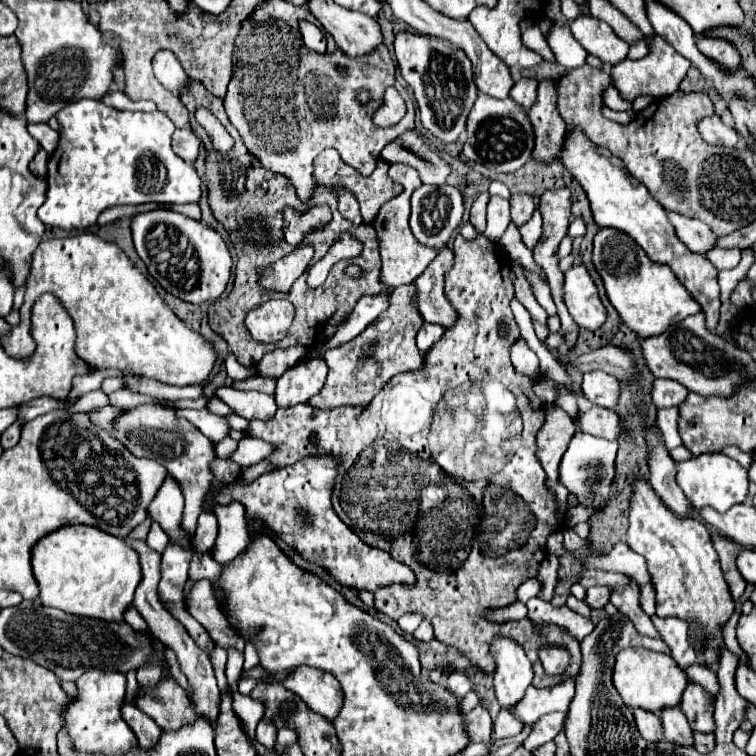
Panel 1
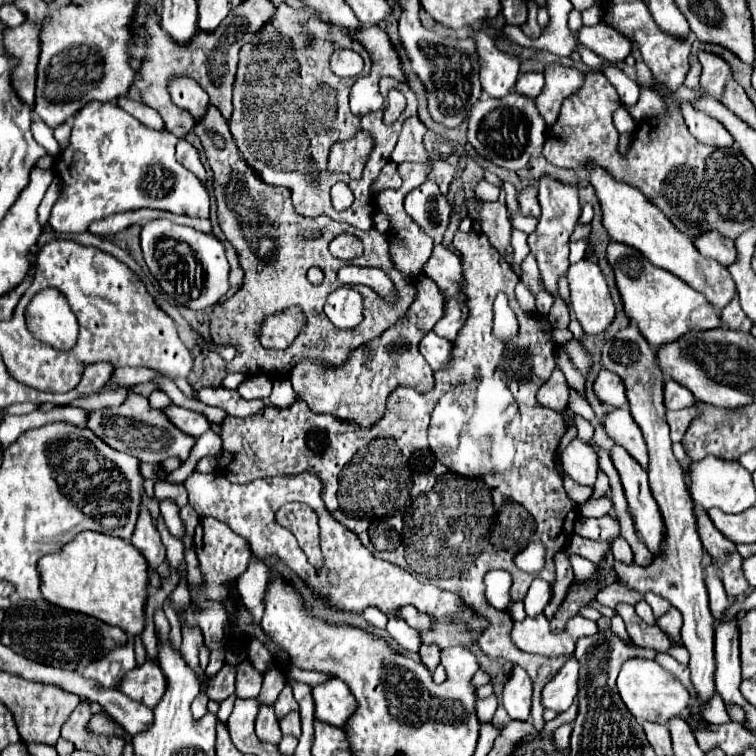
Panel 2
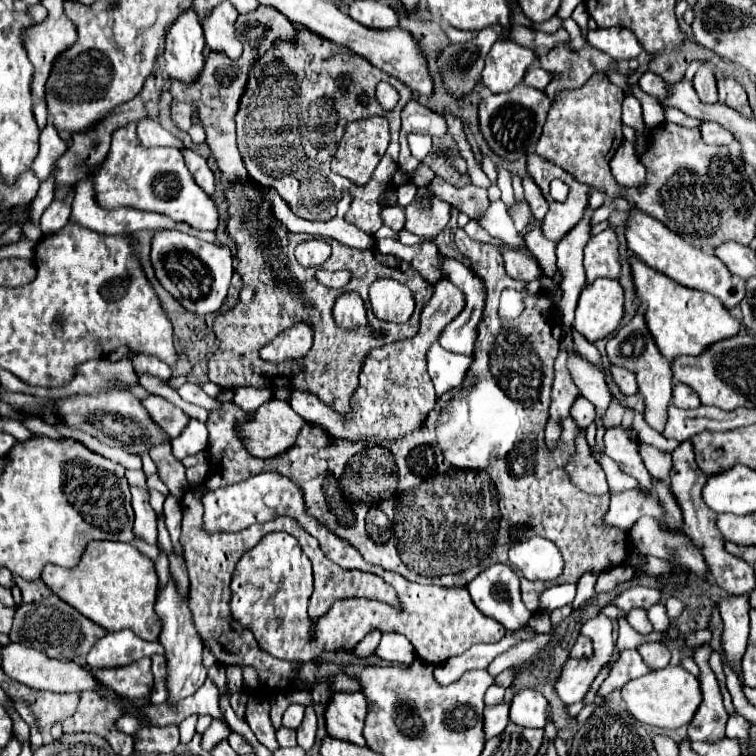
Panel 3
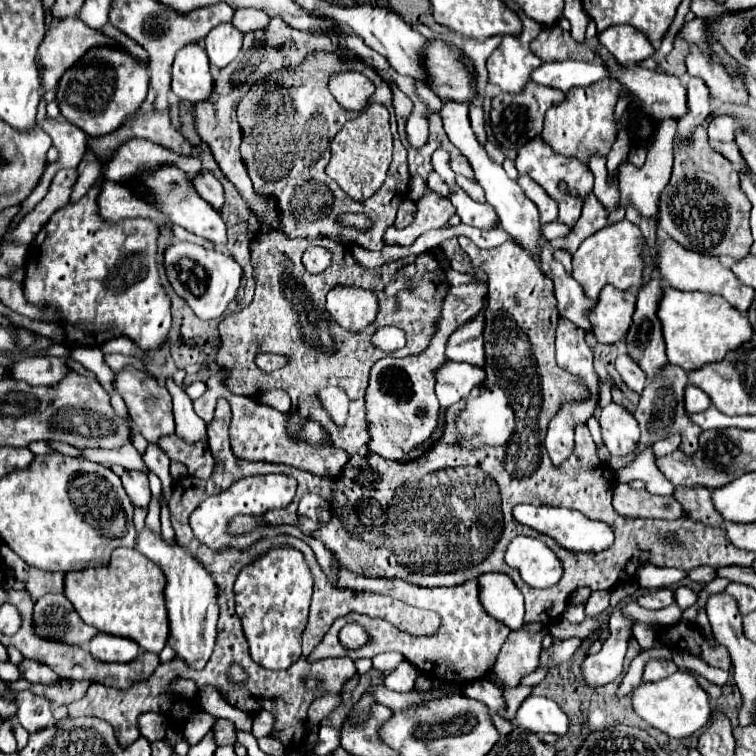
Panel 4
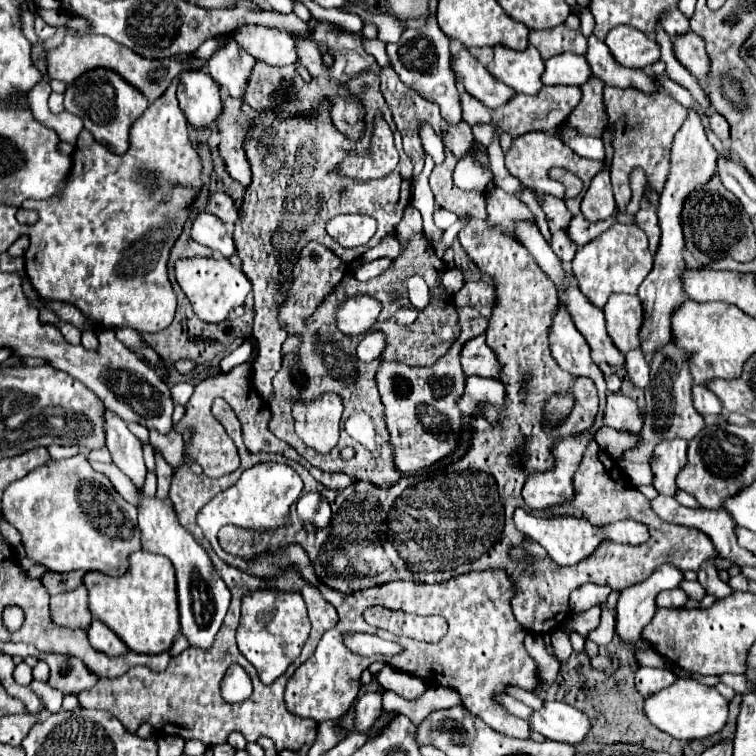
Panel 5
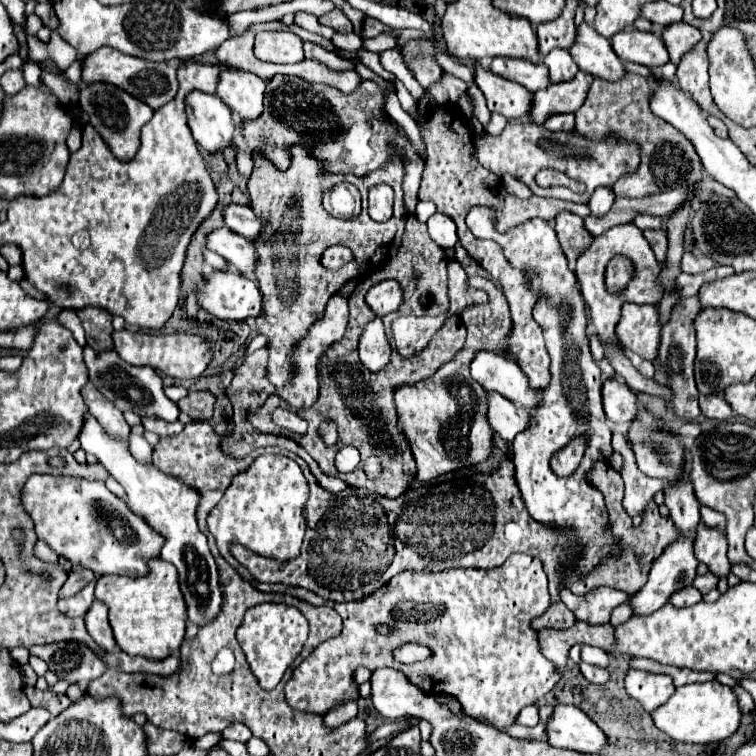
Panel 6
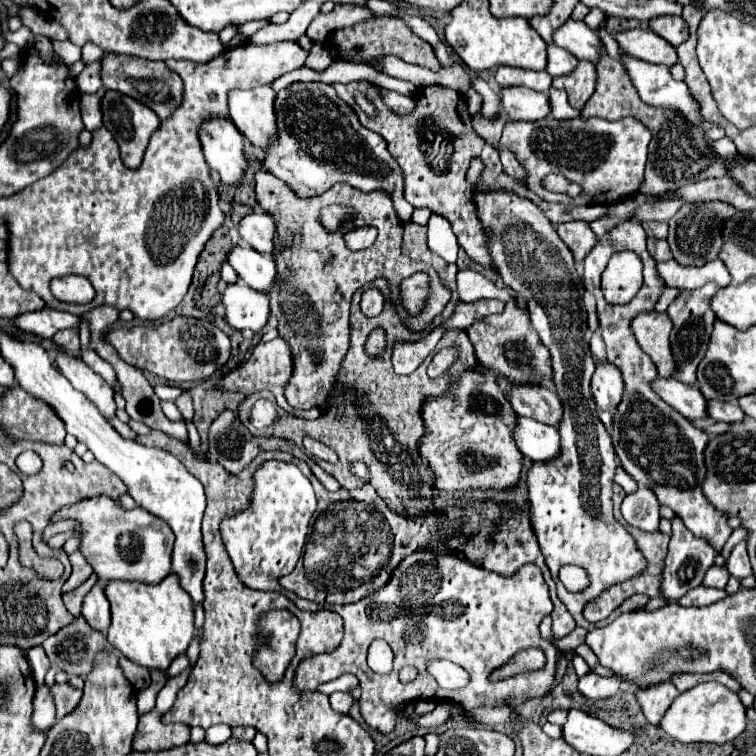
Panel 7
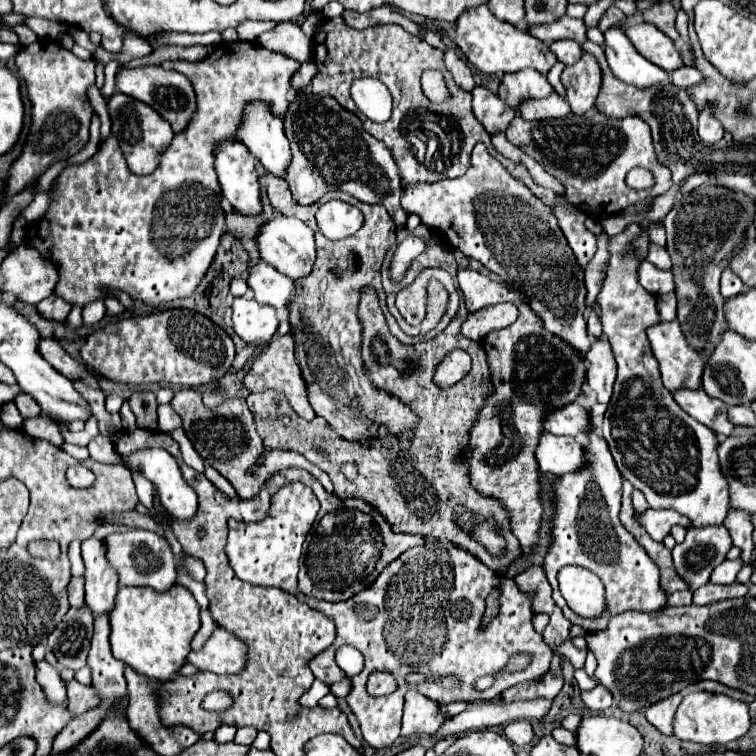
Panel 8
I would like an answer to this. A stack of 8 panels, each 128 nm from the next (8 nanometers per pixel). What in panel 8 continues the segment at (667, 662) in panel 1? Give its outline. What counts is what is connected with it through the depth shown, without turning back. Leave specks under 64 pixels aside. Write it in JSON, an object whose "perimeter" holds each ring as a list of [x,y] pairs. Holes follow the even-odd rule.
{"perimeter":[[[688,692],[678,706],[678,714],[674,720],[674,736],[688,742],[708,744],[708,746],[722,746],[732,740],[742,738],[752,720],[748,714],[748,704],[734,700],[724,694],[710,694],[710,692]]]}

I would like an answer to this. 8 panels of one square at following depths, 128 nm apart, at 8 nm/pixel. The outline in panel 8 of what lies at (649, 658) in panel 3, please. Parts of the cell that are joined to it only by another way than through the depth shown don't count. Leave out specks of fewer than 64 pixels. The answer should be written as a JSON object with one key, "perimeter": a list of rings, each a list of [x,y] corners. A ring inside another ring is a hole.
{"perimeter":[[[674,694],[674,696],[670,696],[670,698],[666,698],[664,702],[658,702],[658,704],[650,706],[650,708],[646,708],[646,710],[644,710],[646,720],[648,720],[650,724],[654,724],[662,734],[670,736],[670,734],[672,734],[674,714],[676,714],[676,708],[678,708],[678,704],[682,702],[682,698],[684,698],[682,694]]]}

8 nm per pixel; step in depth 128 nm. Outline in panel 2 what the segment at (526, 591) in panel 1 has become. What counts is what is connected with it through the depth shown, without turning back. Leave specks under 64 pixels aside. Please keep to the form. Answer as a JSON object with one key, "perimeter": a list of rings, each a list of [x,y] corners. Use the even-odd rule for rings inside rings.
{"perimeter":[[[536,578],[536,580],[532,582],[532,586],[530,586],[526,598],[524,598],[526,612],[528,612],[530,616],[542,614],[544,608],[546,608],[546,604],[550,602],[550,598],[552,598],[552,588],[550,588],[550,584],[544,582],[544,580],[540,580],[540,578]]]}

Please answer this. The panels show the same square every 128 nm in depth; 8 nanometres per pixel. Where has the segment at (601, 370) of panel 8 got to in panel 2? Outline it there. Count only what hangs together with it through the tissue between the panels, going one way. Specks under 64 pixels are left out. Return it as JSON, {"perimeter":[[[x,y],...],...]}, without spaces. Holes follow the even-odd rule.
{"perimeter":[[[618,444],[612,446],[610,458],[620,474],[636,532],[650,548],[650,552],[656,554],[662,542],[662,516],[658,514],[658,504],[650,494],[648,472],[634,458],[630,458],[630,454]]]}

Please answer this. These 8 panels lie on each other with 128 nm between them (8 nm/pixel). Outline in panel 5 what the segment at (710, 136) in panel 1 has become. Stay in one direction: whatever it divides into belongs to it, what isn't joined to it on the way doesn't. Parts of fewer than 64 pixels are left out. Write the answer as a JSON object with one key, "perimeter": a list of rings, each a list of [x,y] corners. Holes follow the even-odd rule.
{"perimeter":[[[712,112],[712,114],[710,114],[710,128],[712,128],[712,132],[728,146],[728,140],[730,140],[730,126],[728,126],[728,122],[726,122],[718,112]]]}

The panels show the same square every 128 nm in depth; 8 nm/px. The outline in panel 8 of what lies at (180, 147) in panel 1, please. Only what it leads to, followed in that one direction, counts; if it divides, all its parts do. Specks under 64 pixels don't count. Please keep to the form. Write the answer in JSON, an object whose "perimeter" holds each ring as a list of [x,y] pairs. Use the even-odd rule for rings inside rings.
{"perimeter":[[[278,216],[270,222],[266,222],[260,230],[260,236],[256,238],[262,260],[272,264],[278,272],[292,280],[306,278],[312,272],[314,260],[316,260],[316,244],[314,244],[314,230],[310,230],[302,220]]]}

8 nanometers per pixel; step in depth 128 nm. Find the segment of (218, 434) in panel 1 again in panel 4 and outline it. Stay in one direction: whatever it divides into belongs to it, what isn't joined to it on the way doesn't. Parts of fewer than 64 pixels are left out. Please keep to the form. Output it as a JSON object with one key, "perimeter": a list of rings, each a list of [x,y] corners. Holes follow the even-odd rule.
{"perimeter":[[[124,366],[114,376],[114,388],[122,396],[122,400],[126,402],[132,424],[142,432],[142,436],[148,442],[158,442],[162,436],[168,436],[168,434],[174,432],[174,416],[172,416],[170,392],[154,376],[144,374],[140,370],[136,370],[134,366]]]}

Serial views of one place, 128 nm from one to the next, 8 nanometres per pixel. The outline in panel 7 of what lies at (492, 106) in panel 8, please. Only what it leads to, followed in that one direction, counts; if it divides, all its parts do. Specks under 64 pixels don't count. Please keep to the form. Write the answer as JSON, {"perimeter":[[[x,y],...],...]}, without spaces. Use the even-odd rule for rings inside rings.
{"perimeter":[[[481,111],[472,117],[472,125],[475,131],[494,147],[498,145],[506,122],[503,120],[502,114],[492,121],[485,119]]]}

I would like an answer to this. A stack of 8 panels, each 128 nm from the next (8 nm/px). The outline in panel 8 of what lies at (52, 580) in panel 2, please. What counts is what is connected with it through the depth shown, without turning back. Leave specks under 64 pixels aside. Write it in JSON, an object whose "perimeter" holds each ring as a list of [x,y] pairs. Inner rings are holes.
{"perimeter":[[[178,584],[162,594],[150,588],[120,588],[116,606],[110,612],[110,626],[114,658],[146,678],[166,682],[186,664],[190,642],[200,628],[200,606],[194,596]]]}

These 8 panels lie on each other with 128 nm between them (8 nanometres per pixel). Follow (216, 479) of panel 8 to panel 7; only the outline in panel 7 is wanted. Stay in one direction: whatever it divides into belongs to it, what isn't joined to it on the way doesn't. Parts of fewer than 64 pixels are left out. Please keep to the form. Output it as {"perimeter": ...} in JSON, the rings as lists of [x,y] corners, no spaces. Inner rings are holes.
{"perimeter":[[[185,420],[185,424],[188,430],[188,440],[193,448],[194,452],[196,453],[196,456],[198,458],[204,458],[206,460],[206,453],[202,451],[201,449],[201,439],[197,432],[196,427],[194,426],[194,423],[188,420]]]}

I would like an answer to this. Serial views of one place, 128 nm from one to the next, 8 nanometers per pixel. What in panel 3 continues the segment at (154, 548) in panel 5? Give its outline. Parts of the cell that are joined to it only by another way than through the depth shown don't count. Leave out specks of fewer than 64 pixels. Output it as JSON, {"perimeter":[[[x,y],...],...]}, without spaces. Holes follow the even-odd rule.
{"perimeter":[[[170,576],[168,584],[160,590],[156,600],[156,614],[162,620],[160,644],[166,650],[166,668],[168,668],[168,702],[178,702],[190,694],[194,694],[206,680],[206,668],[202,666],[202,638],[194,626],[188,596],[180,594],[176,588],[176,580]]]}

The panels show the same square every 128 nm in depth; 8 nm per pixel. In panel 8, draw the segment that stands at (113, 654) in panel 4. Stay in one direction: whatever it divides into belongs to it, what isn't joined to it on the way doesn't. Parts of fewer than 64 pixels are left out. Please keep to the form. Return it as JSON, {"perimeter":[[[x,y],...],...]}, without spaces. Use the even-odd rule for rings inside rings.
{"perimeter":[[[88,538],[82,542],[82,560],[86,566],[86,604],[94,616],[110,610],[118,592],[118,574],[106,558],[106,544],[100,538]]]}

